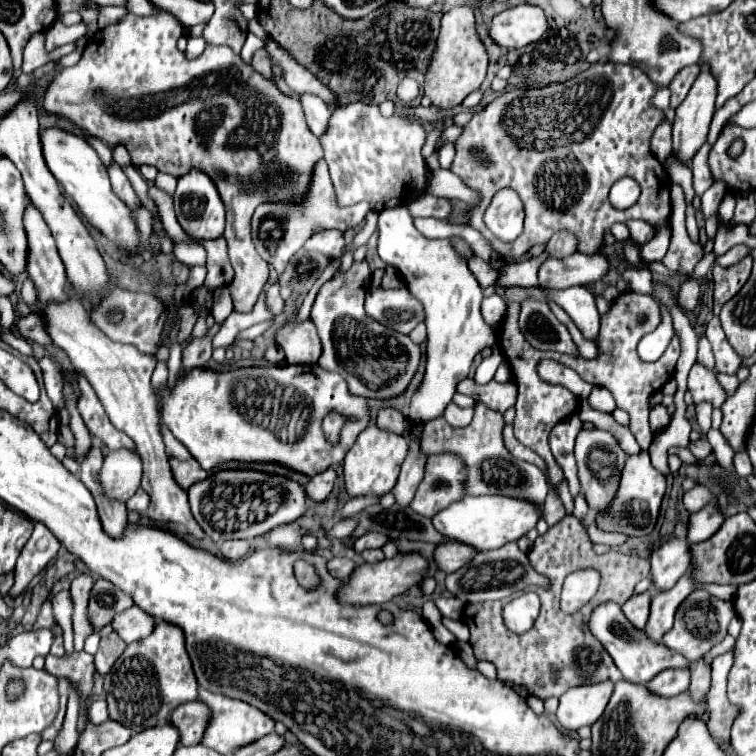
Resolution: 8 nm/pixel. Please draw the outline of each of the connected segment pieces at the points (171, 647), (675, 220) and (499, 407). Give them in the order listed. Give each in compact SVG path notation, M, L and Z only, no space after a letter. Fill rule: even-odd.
M158 621L146 639L130 643L104 677L104 691L110 719L130 727L134 733L166 723L178 705L198 699L198 683L186 653L182 629Z
M676 183L670 187L670 201L672 201L670 249L668 249L666 257L662 259L662 263L668 265L672 271L682 271L682 273L690 275L694 265L702 259L702 247L688 239L688 233L684 227L686 197L684 197L682 187Z
M464 379L458 383L458 393L470 395L476 401L486 403L490 409L504 413L508 407L514 407L516 403L516 385L510 383L496 383L490 381L486 385L476 385L472 379Z

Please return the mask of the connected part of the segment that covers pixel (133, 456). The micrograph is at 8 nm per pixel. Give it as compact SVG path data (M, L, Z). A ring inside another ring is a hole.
M132 449L110 451L104 457L102 465L102 485L106 489L106 497L128 501L140 487L142 479L142 459Z

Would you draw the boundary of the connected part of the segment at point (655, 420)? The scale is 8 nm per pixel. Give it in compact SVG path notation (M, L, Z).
M658 403L656 407L650 409L650 429L654 433L658 433L658 429L664 429L668 423L670 423L670 419L668 419L666 407L662 403Z

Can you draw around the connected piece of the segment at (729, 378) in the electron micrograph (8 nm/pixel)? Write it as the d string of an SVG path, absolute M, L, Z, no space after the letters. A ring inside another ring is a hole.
M716 373L716 379L718 379L718 383L728 391L728 395L732 395L734 389L738 387L736 375L722 375L722 373Z

